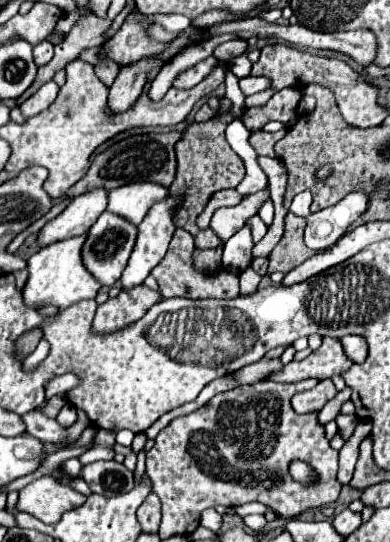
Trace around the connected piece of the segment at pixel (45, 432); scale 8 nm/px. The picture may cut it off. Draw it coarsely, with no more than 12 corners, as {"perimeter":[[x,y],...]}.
{"perimeter":[[77,409],[77,423],[63,429],[41,411],[23,415],[27,433],[39,441],[67,447],[90,425]]}

